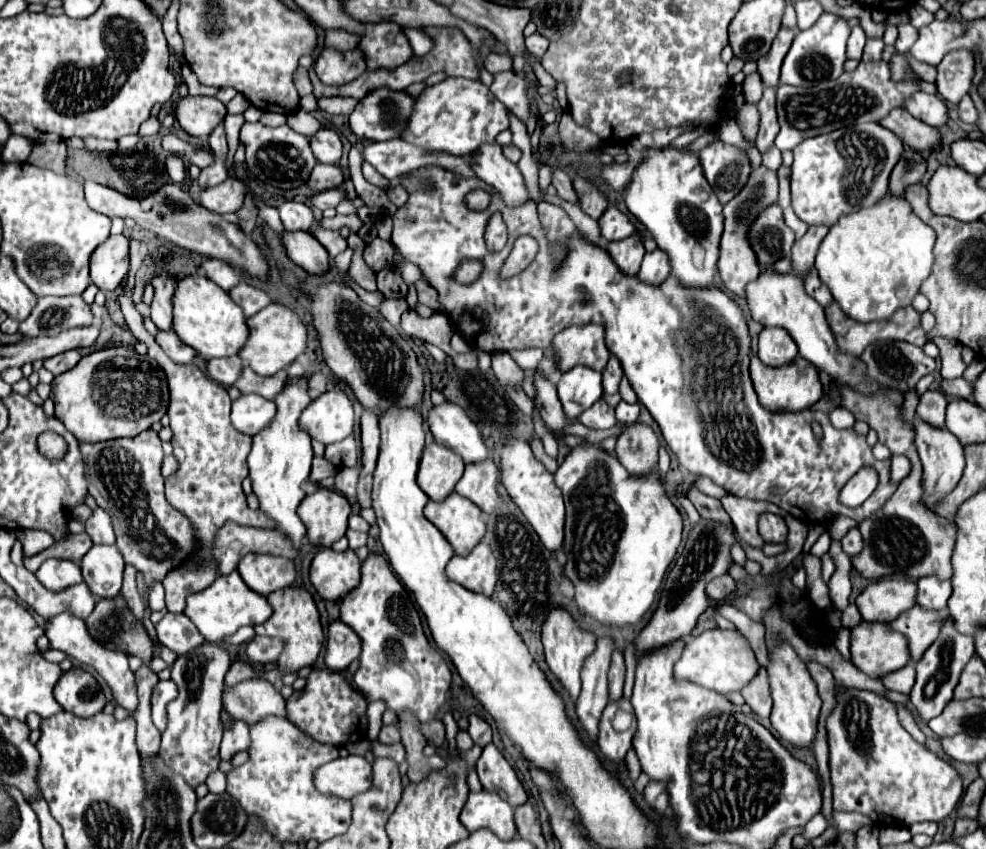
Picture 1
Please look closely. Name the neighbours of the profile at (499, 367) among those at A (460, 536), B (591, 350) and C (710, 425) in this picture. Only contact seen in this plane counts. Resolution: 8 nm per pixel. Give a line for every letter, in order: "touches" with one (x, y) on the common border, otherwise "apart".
A: apart
B: apart
C: touches (500, 350)

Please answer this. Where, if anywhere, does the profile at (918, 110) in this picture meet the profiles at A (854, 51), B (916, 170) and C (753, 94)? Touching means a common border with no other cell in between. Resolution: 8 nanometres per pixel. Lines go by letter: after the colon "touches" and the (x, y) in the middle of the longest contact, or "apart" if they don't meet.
A: apart
B: apart
C: apart

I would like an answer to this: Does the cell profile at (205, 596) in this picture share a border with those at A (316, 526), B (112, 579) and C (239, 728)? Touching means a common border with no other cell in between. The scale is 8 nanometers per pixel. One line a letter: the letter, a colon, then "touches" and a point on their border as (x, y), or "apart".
A: apart
B: apart
C: apart

